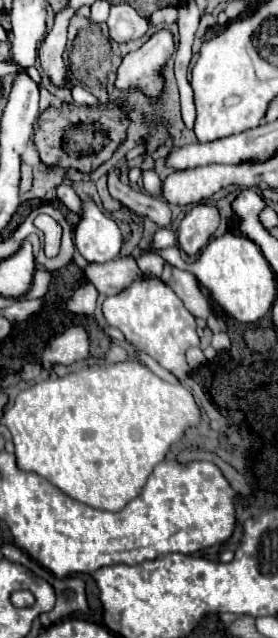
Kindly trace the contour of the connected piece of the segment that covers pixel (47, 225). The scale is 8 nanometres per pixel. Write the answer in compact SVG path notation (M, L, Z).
M39 215L33 221L33 225L39 231L43 231L43 235L45 235L45 255L55 257L59 253L59 245L61 245L61 233L63 233L61 225L49 215Z

